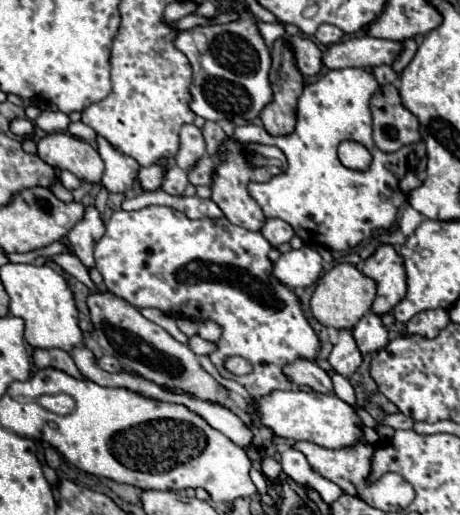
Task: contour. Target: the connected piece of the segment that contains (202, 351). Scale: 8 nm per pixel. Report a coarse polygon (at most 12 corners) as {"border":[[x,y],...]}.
{"border":[[198,335],[188,339],[196,355],[210,355],[216,349],[214,343],[204,341]]}

